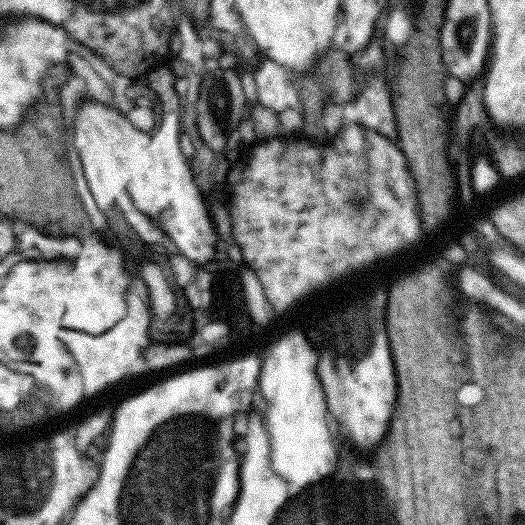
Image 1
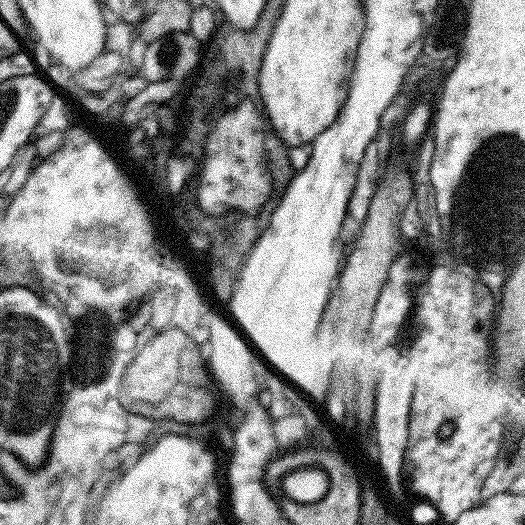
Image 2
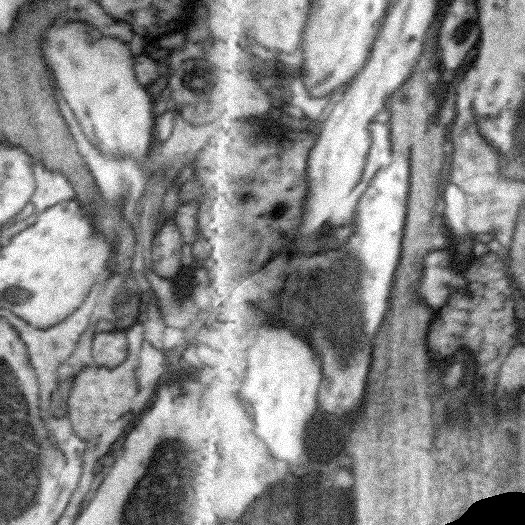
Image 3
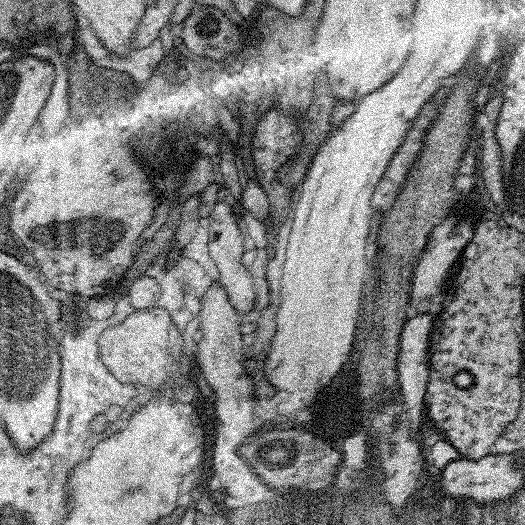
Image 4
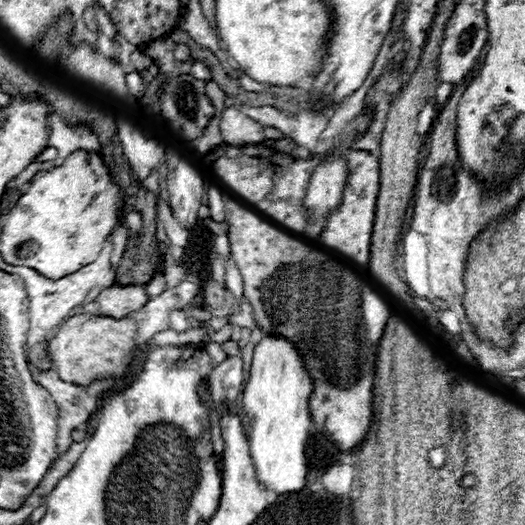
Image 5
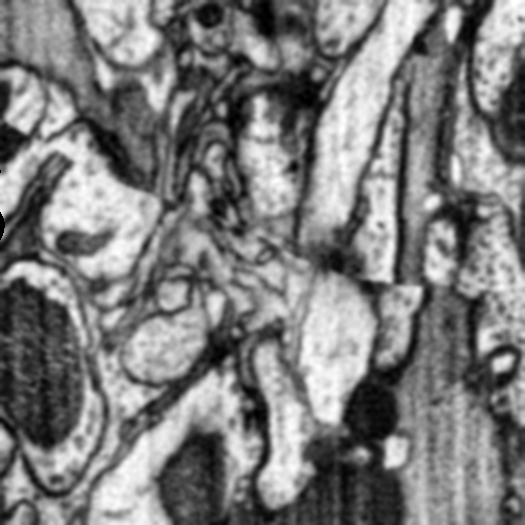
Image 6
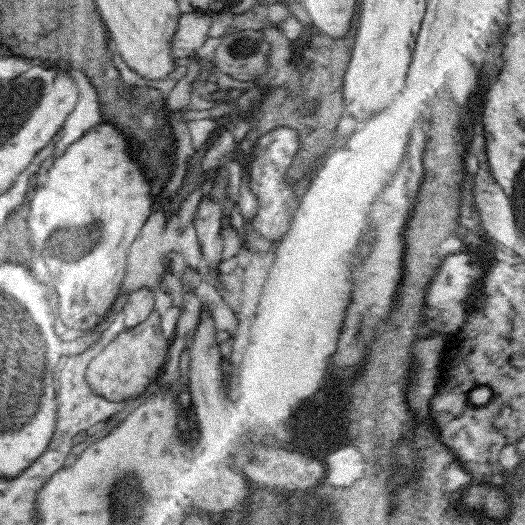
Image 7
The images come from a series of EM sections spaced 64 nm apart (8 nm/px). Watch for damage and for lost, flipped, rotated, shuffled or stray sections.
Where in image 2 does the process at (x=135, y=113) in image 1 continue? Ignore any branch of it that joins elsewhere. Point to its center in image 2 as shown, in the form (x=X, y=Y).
(x=103, y=72)

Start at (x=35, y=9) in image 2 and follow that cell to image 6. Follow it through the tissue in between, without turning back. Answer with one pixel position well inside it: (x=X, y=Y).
(x=115, y=4)

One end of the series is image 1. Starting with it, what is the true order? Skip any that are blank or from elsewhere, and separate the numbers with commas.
1, 5, 3, 6, 7, 4, 2

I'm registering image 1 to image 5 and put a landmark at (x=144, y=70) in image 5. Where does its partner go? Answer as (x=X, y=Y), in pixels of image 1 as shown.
(x=146, y=104)

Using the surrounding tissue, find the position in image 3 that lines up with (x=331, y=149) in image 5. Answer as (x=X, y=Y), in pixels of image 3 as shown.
(x=340, y=118)

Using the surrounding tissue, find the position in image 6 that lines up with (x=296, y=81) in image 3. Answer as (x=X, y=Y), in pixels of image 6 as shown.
(x=312, y=33)

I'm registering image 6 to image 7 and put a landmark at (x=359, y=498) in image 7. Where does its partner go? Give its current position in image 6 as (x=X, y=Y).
(x=414, y=477)

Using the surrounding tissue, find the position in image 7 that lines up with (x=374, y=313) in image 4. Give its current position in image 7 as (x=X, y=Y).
(x=365, y=329)

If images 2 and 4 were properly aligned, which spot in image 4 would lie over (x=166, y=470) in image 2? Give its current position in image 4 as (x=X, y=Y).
(x=157, y=441)

